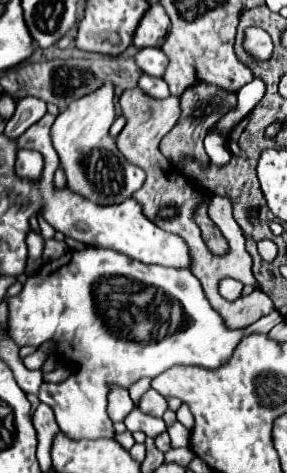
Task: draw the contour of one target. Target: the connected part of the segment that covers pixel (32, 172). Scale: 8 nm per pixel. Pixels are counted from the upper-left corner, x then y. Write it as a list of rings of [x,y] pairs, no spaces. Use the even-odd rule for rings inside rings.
[[[20,149],[18,151],[18,157],[16,157],[16,173],[24,179],[38,179],[40,173],[42,173],[42,167],[44,167],[44,157],[34,151]]]

